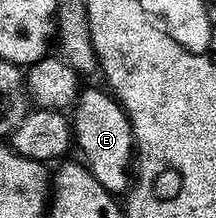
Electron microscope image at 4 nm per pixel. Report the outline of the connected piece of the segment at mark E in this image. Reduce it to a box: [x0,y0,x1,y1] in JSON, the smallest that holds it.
[72,87,134,194]

